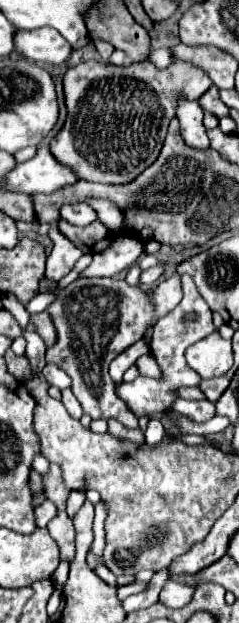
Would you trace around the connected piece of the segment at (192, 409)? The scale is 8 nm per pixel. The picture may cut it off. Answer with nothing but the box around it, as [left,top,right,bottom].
[171,399,217,423]

